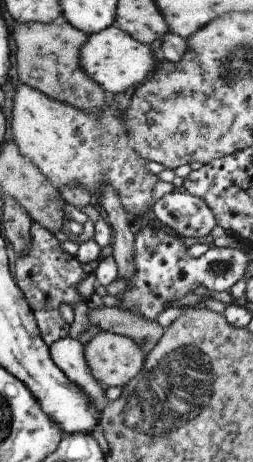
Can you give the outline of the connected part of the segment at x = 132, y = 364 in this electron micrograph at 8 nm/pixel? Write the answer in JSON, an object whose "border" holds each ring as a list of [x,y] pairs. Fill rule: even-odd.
{"border":[[[100,331],[83,346],[90,374],[104,388],[122,388],[142,370],[144,352],[132,338]]]}

